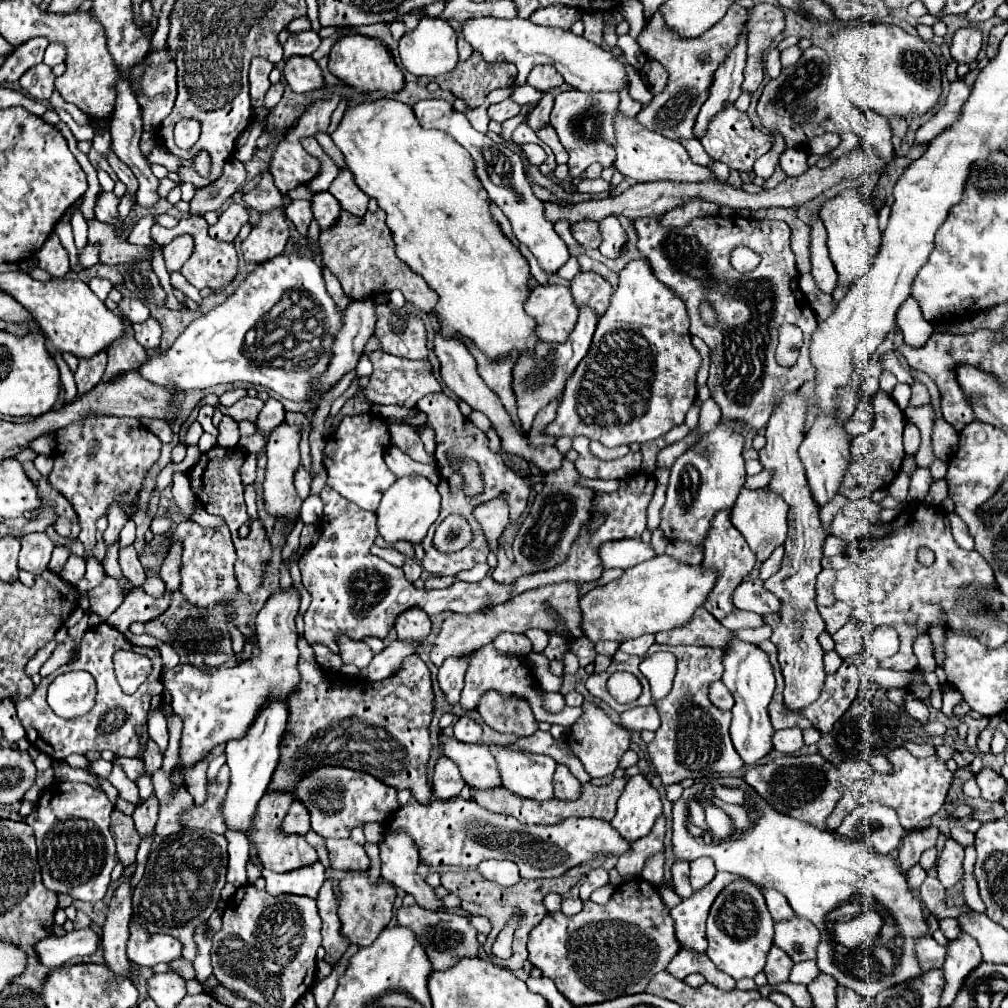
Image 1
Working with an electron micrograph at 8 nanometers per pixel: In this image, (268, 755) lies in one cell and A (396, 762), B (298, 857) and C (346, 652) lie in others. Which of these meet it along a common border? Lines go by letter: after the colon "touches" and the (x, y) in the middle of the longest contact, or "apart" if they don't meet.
A: touches (278, 745)
B: touches (254, 812)
C: apart

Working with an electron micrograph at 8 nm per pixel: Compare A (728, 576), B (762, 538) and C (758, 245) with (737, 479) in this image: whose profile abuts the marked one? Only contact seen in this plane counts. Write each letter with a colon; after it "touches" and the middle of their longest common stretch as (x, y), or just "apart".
A: touches (711, 526)
B: touches (736, 496)
C: touches (732, 422)

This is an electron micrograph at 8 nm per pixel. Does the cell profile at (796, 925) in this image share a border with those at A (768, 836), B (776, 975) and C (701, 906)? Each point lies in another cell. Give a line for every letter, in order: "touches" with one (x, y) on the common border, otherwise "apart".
A: touches (817, 930)
B: touches (784, 951)
C: apart

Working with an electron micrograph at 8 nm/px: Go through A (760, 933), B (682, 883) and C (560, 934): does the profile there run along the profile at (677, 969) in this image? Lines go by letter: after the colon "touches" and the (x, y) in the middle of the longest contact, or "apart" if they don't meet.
A: touches (718, 968)
B: apart
C: touches (673, 957)

